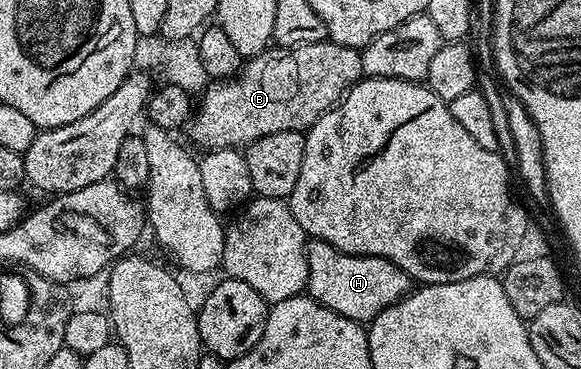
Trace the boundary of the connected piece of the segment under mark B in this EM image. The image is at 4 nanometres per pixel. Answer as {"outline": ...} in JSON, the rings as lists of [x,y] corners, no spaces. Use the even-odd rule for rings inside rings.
{"outline":[[[319,41],[313,45],[298,45],[281,52],[272,47],[257,57],[245,60],[235,76],[221,80],[201,95],[190,118],[192,141],[204,151],[247,147],[266,135],[278,135],[278,131],[299,133],[308,130],[314,122],[327,113],[357,81],[364,77],[359,49],[342,47],[334,42]]]}

